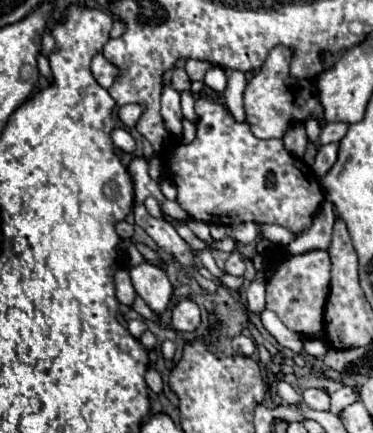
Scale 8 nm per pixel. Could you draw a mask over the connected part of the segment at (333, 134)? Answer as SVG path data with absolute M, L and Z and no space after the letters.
M336 121L336 123L326 123L324 127L322 127L322 133L320 133L320 145L326 145L326 143L332 143L332 141L340 141L342 137L344 137L344 133L346 133L346 123L340 123L340 121Z

